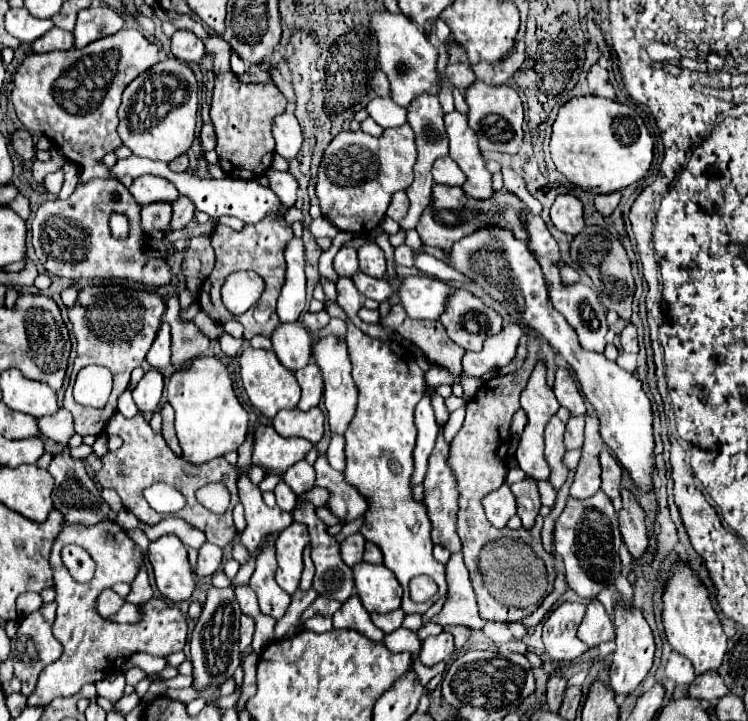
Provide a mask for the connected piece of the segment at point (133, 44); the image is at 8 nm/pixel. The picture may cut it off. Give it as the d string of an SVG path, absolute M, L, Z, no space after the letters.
M121 29L115 35L97 39L83 49L69 51L49 51L49 53L33 53L21 63L15 73L11 101L15 105L15 113L27 131L37 131L47 135L61 147L69 161L79 165L80 182L86 183L95 177L109 177L109 169L99 163L105 153L111 153L121 145L117 135L117 107L121 103L123 89L133 81L133 77L141 75L145 69L153 67L159 61L159 49L153 45L139 29Z

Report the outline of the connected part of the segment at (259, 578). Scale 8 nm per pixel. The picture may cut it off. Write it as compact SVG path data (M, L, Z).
M267 539L259 547L261 549L255 557L255 573L251 575L249 587L257 593L261 613L279 619L289 605L289 593L281 591L281 587L275 583L275 539Z

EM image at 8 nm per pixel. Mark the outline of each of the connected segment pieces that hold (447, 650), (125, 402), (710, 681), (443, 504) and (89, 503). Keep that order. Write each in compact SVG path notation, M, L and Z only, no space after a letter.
M447 631L435 635L435 637L427 637L421 645L421 653L419 659L423 661L423 665L435 665L439 661L445 661L453 655L455 651L455 643L453 643L453 635L449 635Z
M125 389L125 391L121 393L121 397L117 399L117 411L123 413L125 417L133 417L133 415L139 413L139 409L137 409L133 397L131 397L131 389Z
M705 673L705 675L699 675L691 687L689 687L689 697L693 699L721 699L729 693L729 689L725 687L723 679L717 675L717 673Z
M439 435L437 445L435 445L431 457L429 457L429 469L427 469L427 475L425 475L425 481L423 481L423 487L425 487L423 503L427 507L427 515L429 515L431 525L433 525L433 531L431 531L433 543L439 543L439 545L447 547L451 553L459 553L463 545L461 545L461 541L459 541L459 537L455 533L455 521L457 521L457 485L455 485L453 473L447 467L447 453L449 453L449 445Z
M67 449L57 453L49 465L49 473L55 479L53 489L53 505L57 511L63 513L63 527L81 525L81 527L93 527L105 519L109 519L109 505L101 497L101 491L97 489L95 481L87 475L85 461L83 459L71 459Z

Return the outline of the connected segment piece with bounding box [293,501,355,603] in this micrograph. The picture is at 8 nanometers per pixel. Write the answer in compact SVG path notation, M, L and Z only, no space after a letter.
M301 501L297 503L295 511L293 511L293 517L295 522L305 523L309 529L310 544L311 544L311 559L315 563L315 577L313 577L313 589L319 593L319 595L325 595L329 599L337 599L341 603L345 603L351 595L353 595L353 573L351 573L351 567L347 567L341 557L339 557L339 543L333 535L329 535L327 531L327 525L320 520L315 513L315 505L311 501Z

